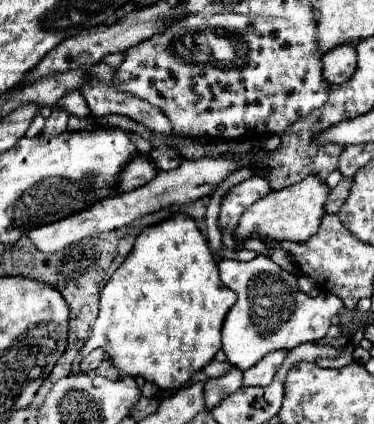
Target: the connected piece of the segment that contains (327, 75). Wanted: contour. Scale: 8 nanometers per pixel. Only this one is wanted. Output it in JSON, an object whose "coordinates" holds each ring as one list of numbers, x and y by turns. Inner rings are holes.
{"coordinates":[[345,44,345,48,337,48,321,58,321,74,329,84,347,82,357,68,357,54,353,44]]}

